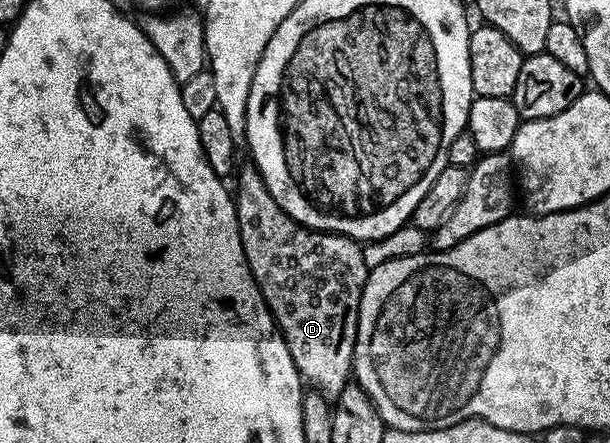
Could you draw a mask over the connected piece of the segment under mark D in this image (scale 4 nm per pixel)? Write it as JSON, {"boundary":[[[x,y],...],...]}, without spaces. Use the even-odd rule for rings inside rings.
{"boundary":[[[247,165],[241,171],[242,168],[236,175],[238,179],[238,190],[233,196],[233,201],[234,208],[236,209],[236,217],[238,218],[238,228],[240,229],[240,241],[244,245],[244,257],[248,261],[248,269],[260,289],[260,293],[264,297],[264,301],[268,305],[272,317],[278,323],[278,332],[282,334],[282,340],[288,345],[288,353],[292,353],[292,361],[296,365],[299,375],[302,376],[303,380],[313,390],[320,392],[327,399],[334,401],[343,389],[346,388],[346,384],[351,382],[352,379],[354,346],[358,340],[358,310],[360,309],[360,301],[362,300],[368,274],[368,268],[362,256],[363,248],[355,240],[349,239],[346,235],[333,235],[331,231],[313,231],[311,227],[301,227],[296,221],[292,221],[292,217],[288,217],[288,213],[284,213],[284,209],[280,209],[278,202],[268,193],[262,176],[258,174],[253,166]]]}

